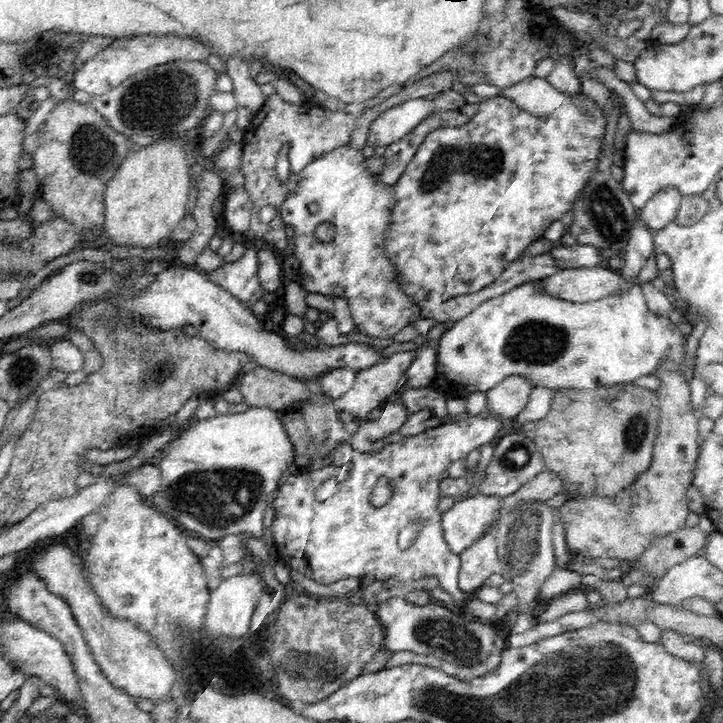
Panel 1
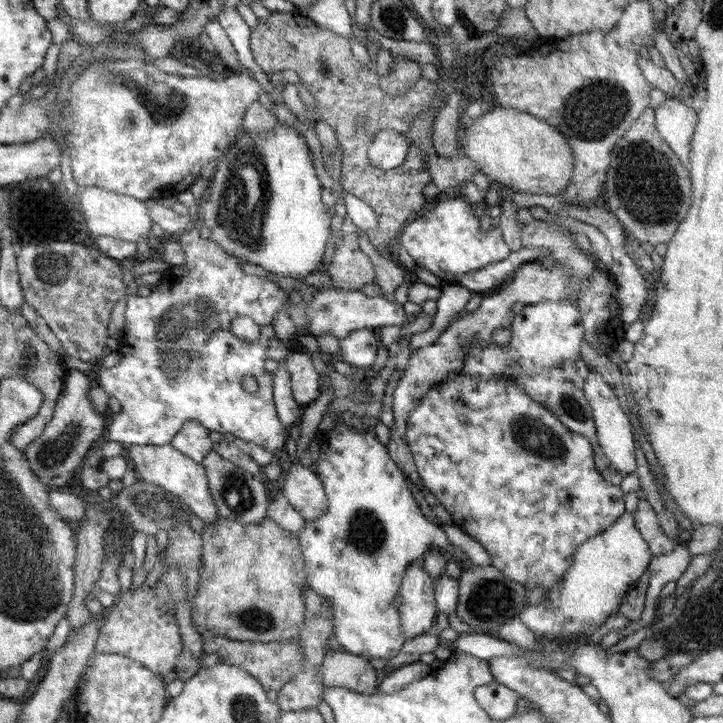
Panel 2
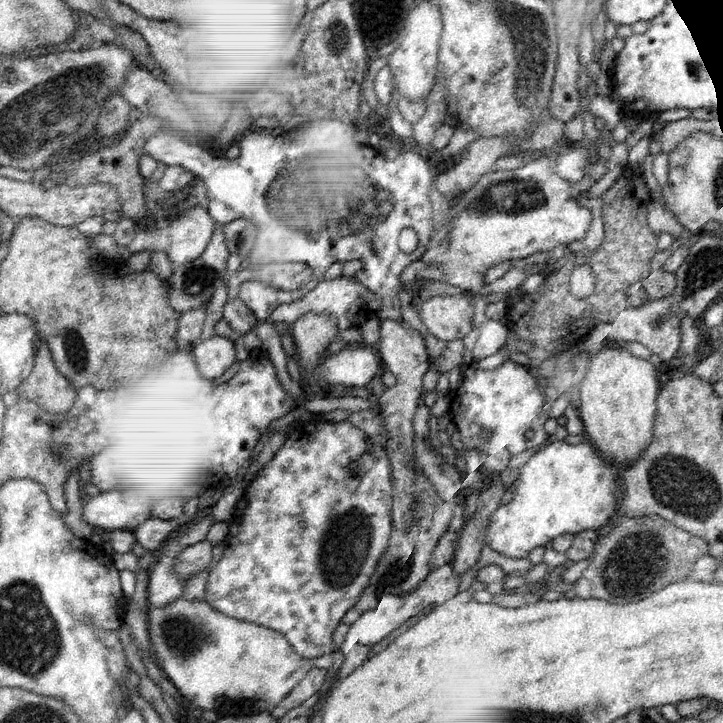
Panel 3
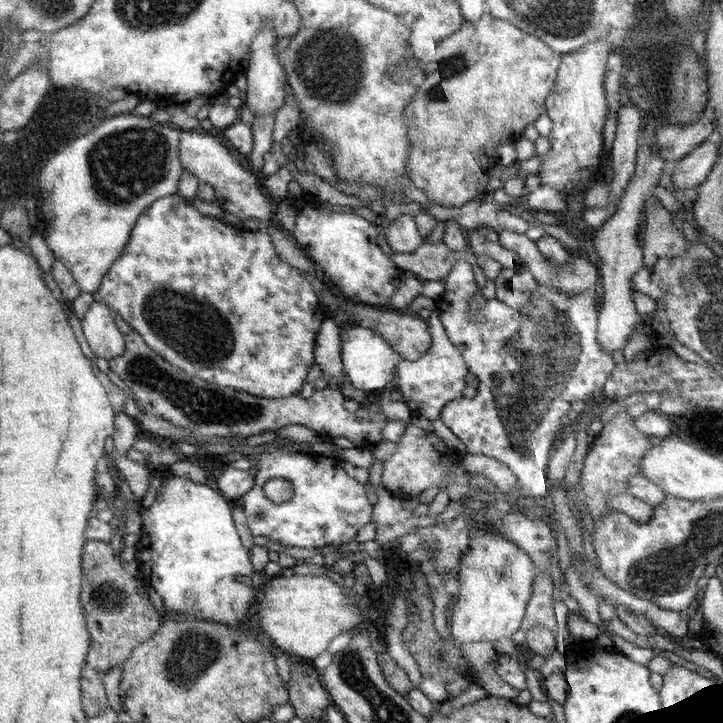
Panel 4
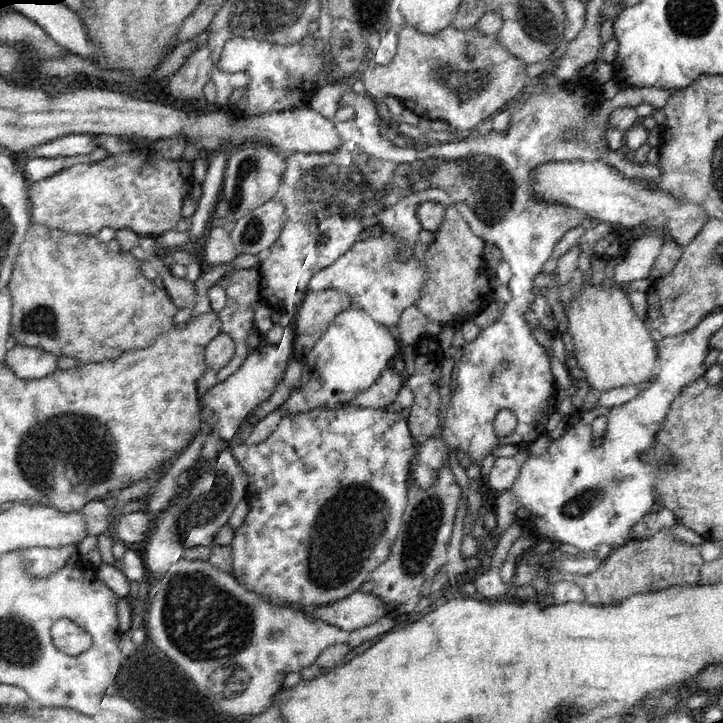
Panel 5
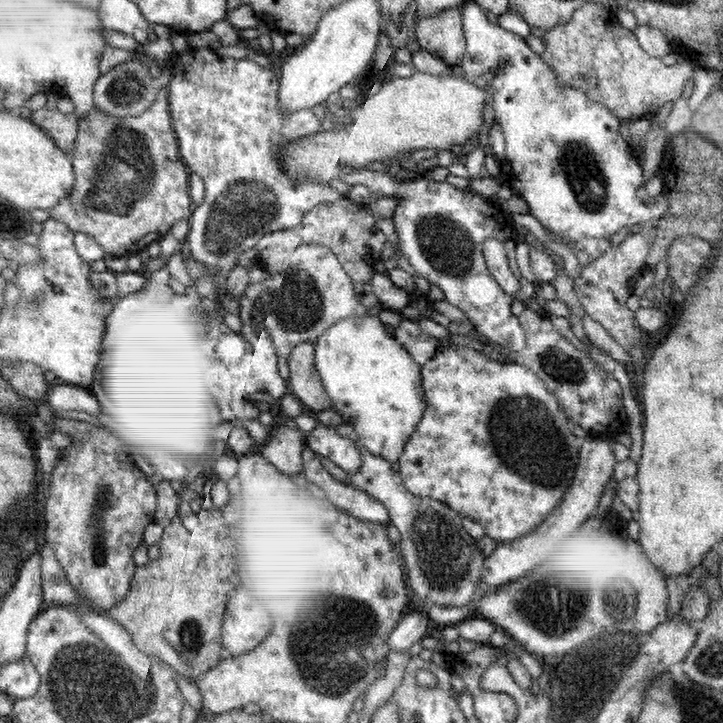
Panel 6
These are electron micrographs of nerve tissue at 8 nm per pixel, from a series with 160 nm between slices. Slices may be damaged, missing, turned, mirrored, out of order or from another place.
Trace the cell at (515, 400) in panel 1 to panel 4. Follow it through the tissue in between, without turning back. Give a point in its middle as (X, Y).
(402, 235)

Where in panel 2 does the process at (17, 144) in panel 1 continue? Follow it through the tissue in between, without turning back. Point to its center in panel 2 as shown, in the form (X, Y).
(562, 9)

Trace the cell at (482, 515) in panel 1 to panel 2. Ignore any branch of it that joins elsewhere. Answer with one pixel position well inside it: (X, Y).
(194, 440)

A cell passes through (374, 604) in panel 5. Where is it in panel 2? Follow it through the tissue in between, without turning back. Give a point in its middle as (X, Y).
(616, 438)

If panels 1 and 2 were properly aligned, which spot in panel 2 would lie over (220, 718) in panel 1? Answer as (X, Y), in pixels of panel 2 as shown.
(4, 197)

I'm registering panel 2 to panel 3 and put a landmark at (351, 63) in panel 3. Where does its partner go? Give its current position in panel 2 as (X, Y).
(73, 259)

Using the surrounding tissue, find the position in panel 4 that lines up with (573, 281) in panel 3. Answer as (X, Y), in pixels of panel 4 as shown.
(417, 600)

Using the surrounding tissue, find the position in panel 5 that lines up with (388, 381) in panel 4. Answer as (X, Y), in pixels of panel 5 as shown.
(372, 325)

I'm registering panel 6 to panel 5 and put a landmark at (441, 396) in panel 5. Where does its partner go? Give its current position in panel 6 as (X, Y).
(437, 297)

